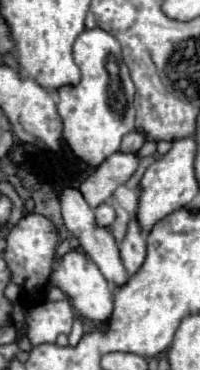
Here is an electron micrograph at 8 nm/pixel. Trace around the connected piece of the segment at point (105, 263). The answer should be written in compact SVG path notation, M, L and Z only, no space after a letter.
M65 189L61 193L61 207L63 207L63 221L65 221L65 229L71 237L77 237L79 243L81 243L81 251L101 269L101 273L105 275L105 279L109 283L113 283L115 287L123 287L129 279L125 267L123 267L123 261L119 257L119 245L113 237L113 233L105 227L99 227L95 223L95 217L93 217L93 209L85 203L85 199L81 197L81 193L77 189Z

